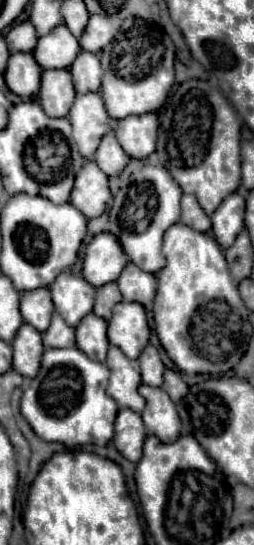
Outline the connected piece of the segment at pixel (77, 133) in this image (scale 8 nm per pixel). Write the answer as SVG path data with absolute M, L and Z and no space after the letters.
M100 90L86 94L76 92L68 120L74 128L74 140L78 144L78 150L82 152L84 158L94 156L98 148L98 140L102 140L102 136L110 132L114 126L112 118L104 108Z

